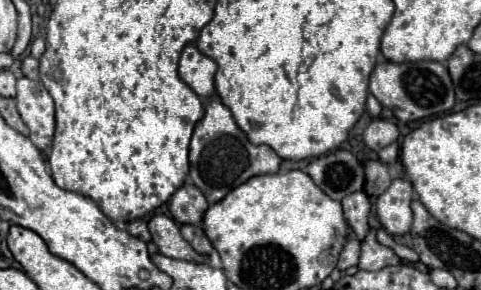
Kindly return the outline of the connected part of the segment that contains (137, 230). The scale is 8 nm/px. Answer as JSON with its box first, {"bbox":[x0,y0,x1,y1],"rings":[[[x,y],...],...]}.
{"bbox":[128,219,150,243],"rings":[[[144,219],[130,221],[128,223],[128,233],[134,235],[134,237],[138,237],[138,239],[142,239],[142,241],[146,241],[146,243],[150,241],[150,231],[148,231],[148,225],[146,225]]]}

